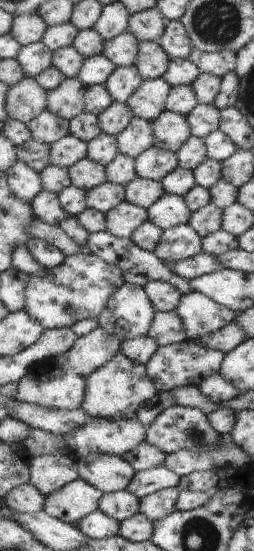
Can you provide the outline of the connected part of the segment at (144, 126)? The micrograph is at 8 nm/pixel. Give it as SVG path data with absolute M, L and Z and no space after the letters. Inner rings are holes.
M135 117L128 129L118 138L121 153L138 159L156 144L155 124L144 118Z

